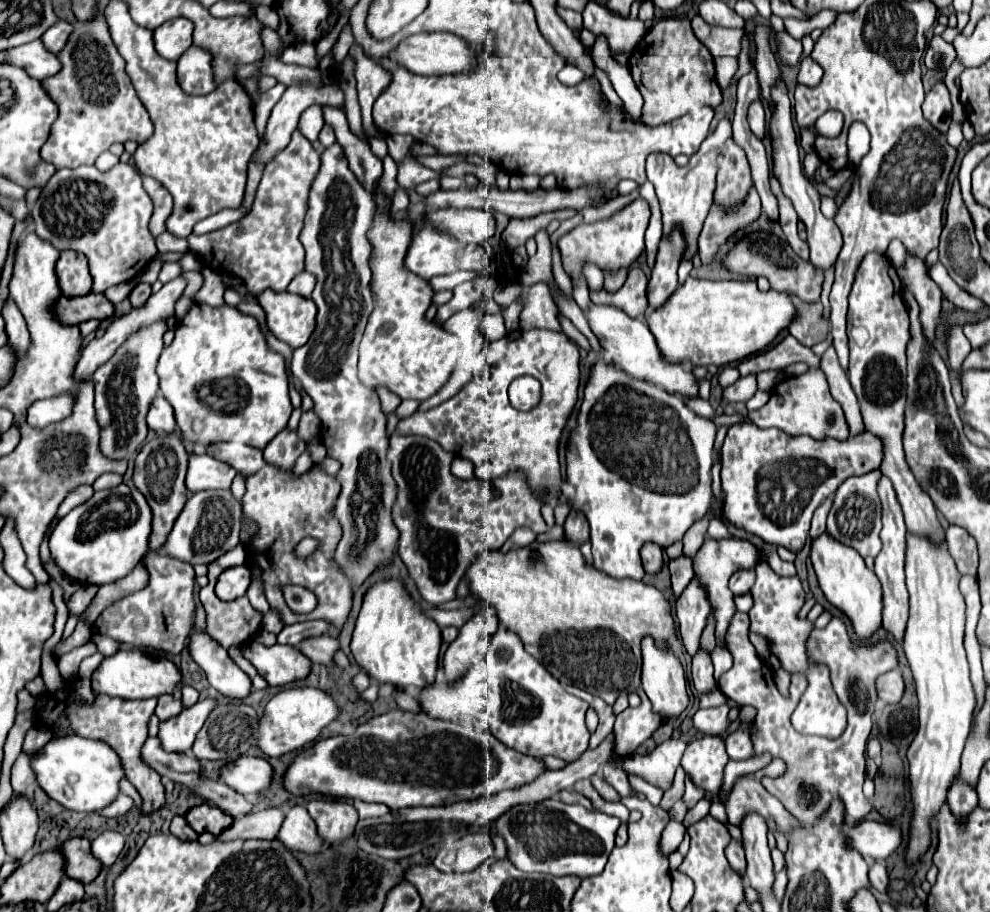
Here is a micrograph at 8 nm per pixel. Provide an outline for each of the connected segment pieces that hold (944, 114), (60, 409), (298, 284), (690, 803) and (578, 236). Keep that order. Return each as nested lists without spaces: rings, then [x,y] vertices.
[[[937,82],[931,92],[925,96],[923,114],[939,132],[947,132],[951,124],[951,100],[945,82]]]
[[[63,394],[57,398],[49,398],[49,400],[39,400],[29,408],[27,422],[31,422],[31,426],[43,428],[51,422],[59,422],[67,418],[71,414],[71,406],[73,406],[71,394]]]
[[[303,270],[303,274],[299,274],[299,276],[289,284],[289,288],[287,288],[287,290],[289,290],[291,294],[311,298],[311,292],[313,292],[313,288],[315,288],[315,282],[317,282],[317,280],[315,280],[315,276]]]
[[[685,774],[685,794],[683,794],[683,802],[687,804],[687,808],[693,808],[701,798],[705,798],[705,790],[695,786],[695,782],[691,780],[689,774]]]
[[[637,198],[623,210],[615,212],[611,218],[593,222],[593,224],[581,224],[569,234],[559,238],[559,250],[561,250],[561,260],[565,272],[575,280],[581,274],[581,262],[593,262],[599,268],[607,270],[617,270],[621,266],[631,266],[637,256],[645,250],[645,230],[651,218],[651,208],[643,198]]]

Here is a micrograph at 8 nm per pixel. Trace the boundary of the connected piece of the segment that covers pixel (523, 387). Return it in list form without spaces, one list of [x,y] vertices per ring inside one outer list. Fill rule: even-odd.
[[[517,378],[509,386],[511,406],[517,410],[533,410],[541,400],[541,384],[535,378]]]

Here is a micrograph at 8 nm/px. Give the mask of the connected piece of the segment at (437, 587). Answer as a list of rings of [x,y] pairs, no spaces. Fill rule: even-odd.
[[[393,434],[391,440],[389,440],[389,450],[387,450],[387,460],[391,464],[391,474],[395,478],[395,484],[397,484],[397,502],[393,506],[393,522],[395,526],[399,528],[399,556],[401,560],[405,562],[407,570],[409,570],[409,576],[415,580],[417,584],[417,592],[423,600],[427,600],[429,604],[441,604],[441,602],[449,602],[455,598],[455,588],[459,584],[459,580],[463,578],[467,566],[475,560],[475,554],[479,554],[479,550],[497,550],[505,544],[505,540],[511,536],[511,532],[519,526],[529,526],[535,534],[545,534],[549,528],[541,516],[541,506],[539,506],[539,500],[533,496],[533,494],[527,494],[527,490],[523,490],[523,482],[519,482],[519,478],[507,478],[501,482],[479,482],[479,478],[471,478],[471,480],[461,480],[457,476],[451,474],[451,462],[453,462],[453,454],[451,452],[443,452],[443,448],[433,442],[431,438],[425,438],[425,436],[415,436],[415,434],[407,434],[407,436],[399,436],[399,434]]]

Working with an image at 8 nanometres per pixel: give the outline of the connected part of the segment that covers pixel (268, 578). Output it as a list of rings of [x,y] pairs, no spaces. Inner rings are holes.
[[[265,466],[259,474],[247,478],[243,510],[247,518],[255,520],[259,526],[259,532],[247,544],[247,558],[251,566],[259,566],[263,570],[267,600],[283,614],[285,624],[327,618],[329,622],[335,622],[335,632],[339,632],[351,610],[351,586],[331,570],[331,550],[335,550],[335,542],[339,542],[339,526],[331,522],[327,506],[331,506],[335,490],[339,490],[339,486],[335,486],[335,478],[319,468],[311,468],[301,478],[295,478],[291,470],[283,472],[275,466]],[[305,536],[319,540],[319,546],[311,556],[299,558],[295,554],[295,546]],[[283,586],[303,586],[311,590],[317,596],[317,608],[309,614],[295,614],[283,598]]]

